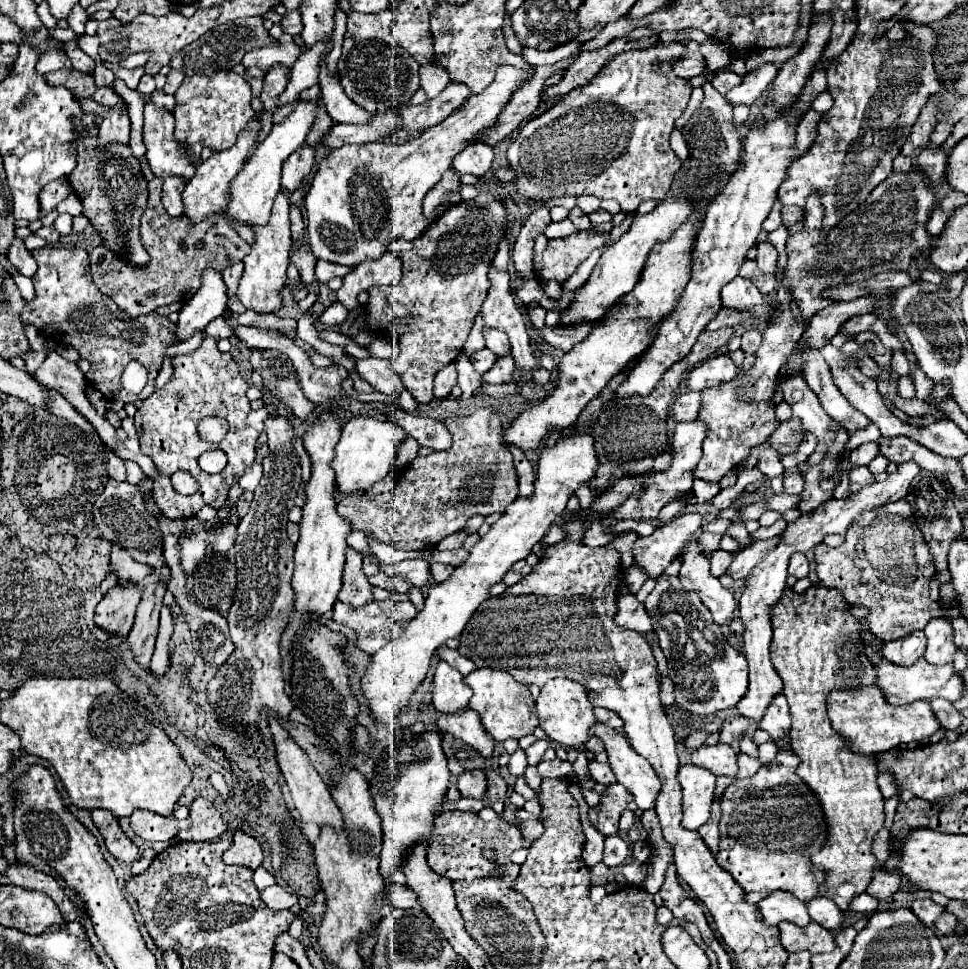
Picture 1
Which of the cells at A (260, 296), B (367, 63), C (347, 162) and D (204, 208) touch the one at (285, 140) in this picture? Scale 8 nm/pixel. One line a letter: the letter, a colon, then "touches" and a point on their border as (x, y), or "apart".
A: touches (270, 212)
B: apart
C: apart
D: touches (229, 186)

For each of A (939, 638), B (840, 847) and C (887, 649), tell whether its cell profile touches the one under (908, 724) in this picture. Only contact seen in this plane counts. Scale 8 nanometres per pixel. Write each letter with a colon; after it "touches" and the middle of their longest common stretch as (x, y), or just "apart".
A: apart
B: touches (833, 727)
C: apart

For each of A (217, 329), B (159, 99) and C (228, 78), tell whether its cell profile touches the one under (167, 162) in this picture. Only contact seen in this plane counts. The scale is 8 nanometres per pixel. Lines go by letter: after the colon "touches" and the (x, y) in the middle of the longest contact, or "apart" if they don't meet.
A: apart
B: touches (159, 106)
C: touches (174, 130)

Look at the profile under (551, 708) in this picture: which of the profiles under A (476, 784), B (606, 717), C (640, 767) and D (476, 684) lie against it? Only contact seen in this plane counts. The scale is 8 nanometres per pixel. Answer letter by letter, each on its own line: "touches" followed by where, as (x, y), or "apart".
A: apart
B: touches (594, 714)
C: touches (591, 729)
D: touches (534, 712)

